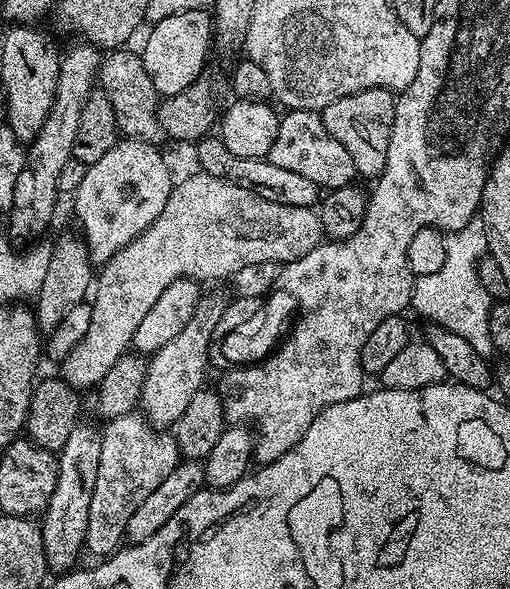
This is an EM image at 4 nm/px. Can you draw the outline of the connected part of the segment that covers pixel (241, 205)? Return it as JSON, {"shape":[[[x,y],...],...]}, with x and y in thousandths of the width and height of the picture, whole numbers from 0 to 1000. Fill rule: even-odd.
{"shape":[[[394,289],[382,299],[357,306],[333,321],[329,343],[322,343],[322,357],[276,394],[243,424],[235,424],[218,441],[198,450],[188,469],[188,487],[180,496],[180,547],[173,553],[173,567],[157,574],[157,587],[141,594],[141,601],[120,613],[120,643],[141,657],[167,662],[182,660],[227,621],[237,604],[249,603],[263,582],[267,553],[282,547],[290,526],[306,520],[306,506],[337,486],[347,475],[435,475],[457,472],[478,452],[496,452],[502,445],[533,445],[559,452],[571,441],[596,438],[604,424],[633,413],[631,374],[614,351],[561,350],[547,343],[529,343],[478,316],[463,314],[451,306],[408,297]]]}

